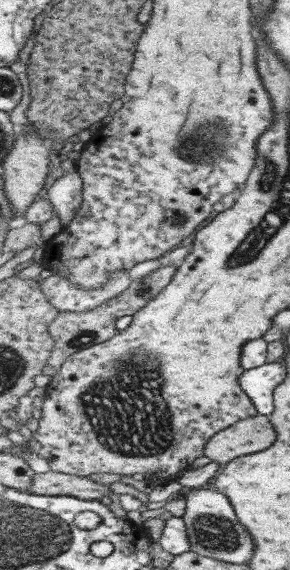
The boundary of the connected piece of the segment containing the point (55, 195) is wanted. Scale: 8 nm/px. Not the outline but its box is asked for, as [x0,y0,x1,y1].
[47,172,84,228]

